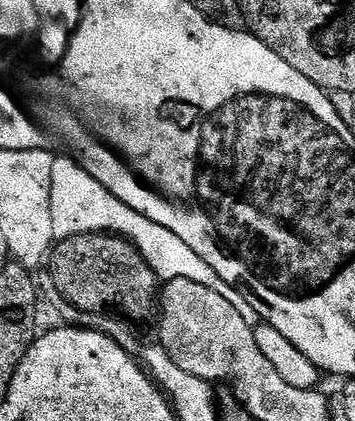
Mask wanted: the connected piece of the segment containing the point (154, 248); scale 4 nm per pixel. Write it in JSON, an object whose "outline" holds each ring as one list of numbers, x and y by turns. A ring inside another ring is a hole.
{"outline":[[58,156,52,164,52,196,48,220,52,224,52,235,58,240,75,238,81,234,116,234,132,243,142,253,146,263,154,269,155,275,163,283,192,280,195,284,204,284,204,288,212,288,212,292,217,292,221,298,228,300,228,304,232,304,232,308,236,308,237,314,244,319,244,324,253,327,263,325,256,308,252,308,252,304,248,304,248,300,244,300,240,292,224,284,224,280,216,276,214,269,204,264,204,260,200,260,200,256,196,256,196,252,192,252,192,248,188,248,188,244,184,244,184,240,180,240,176,232,160,228,160,224,140,216,140,212,116,200,116,196,112,196,112,192,104,188,104,184,88,176,81,164,72,158]]}

